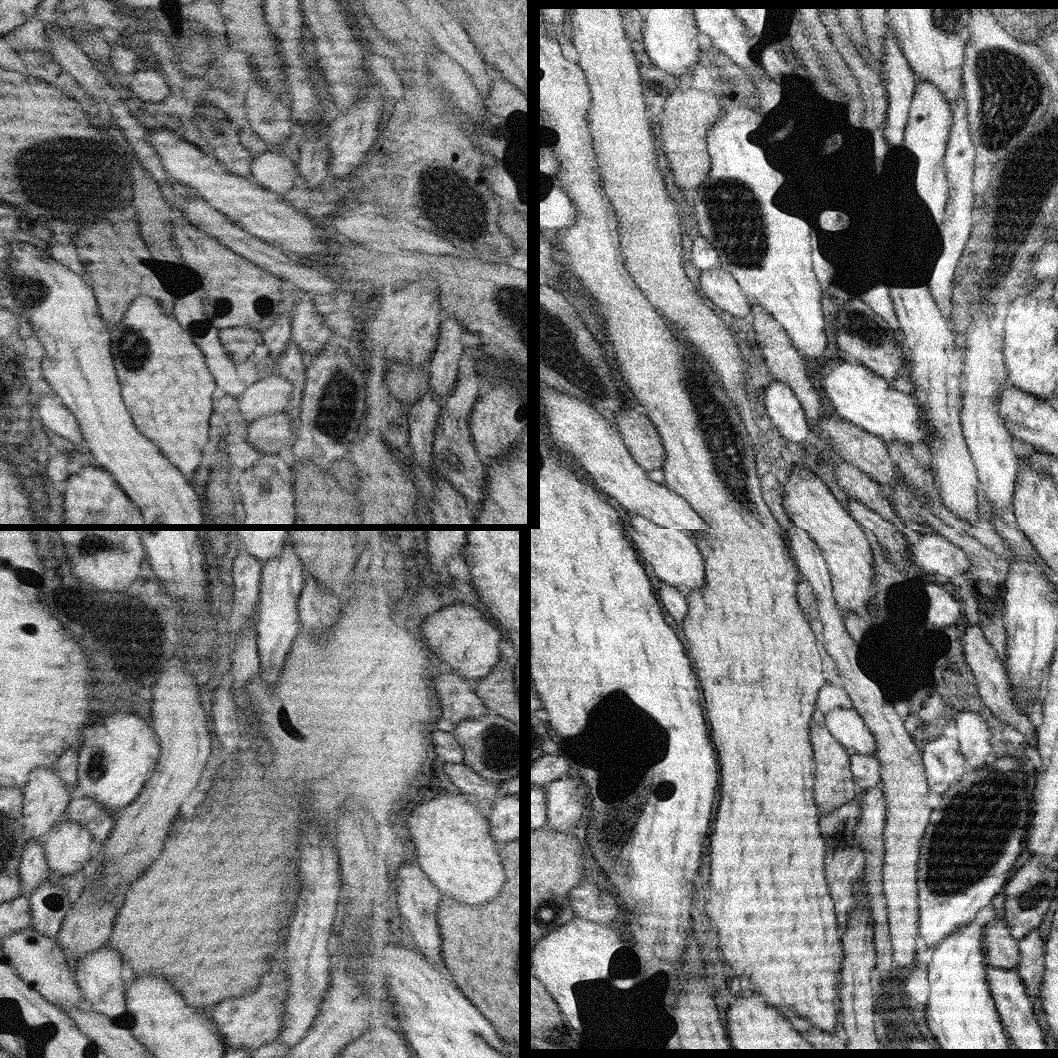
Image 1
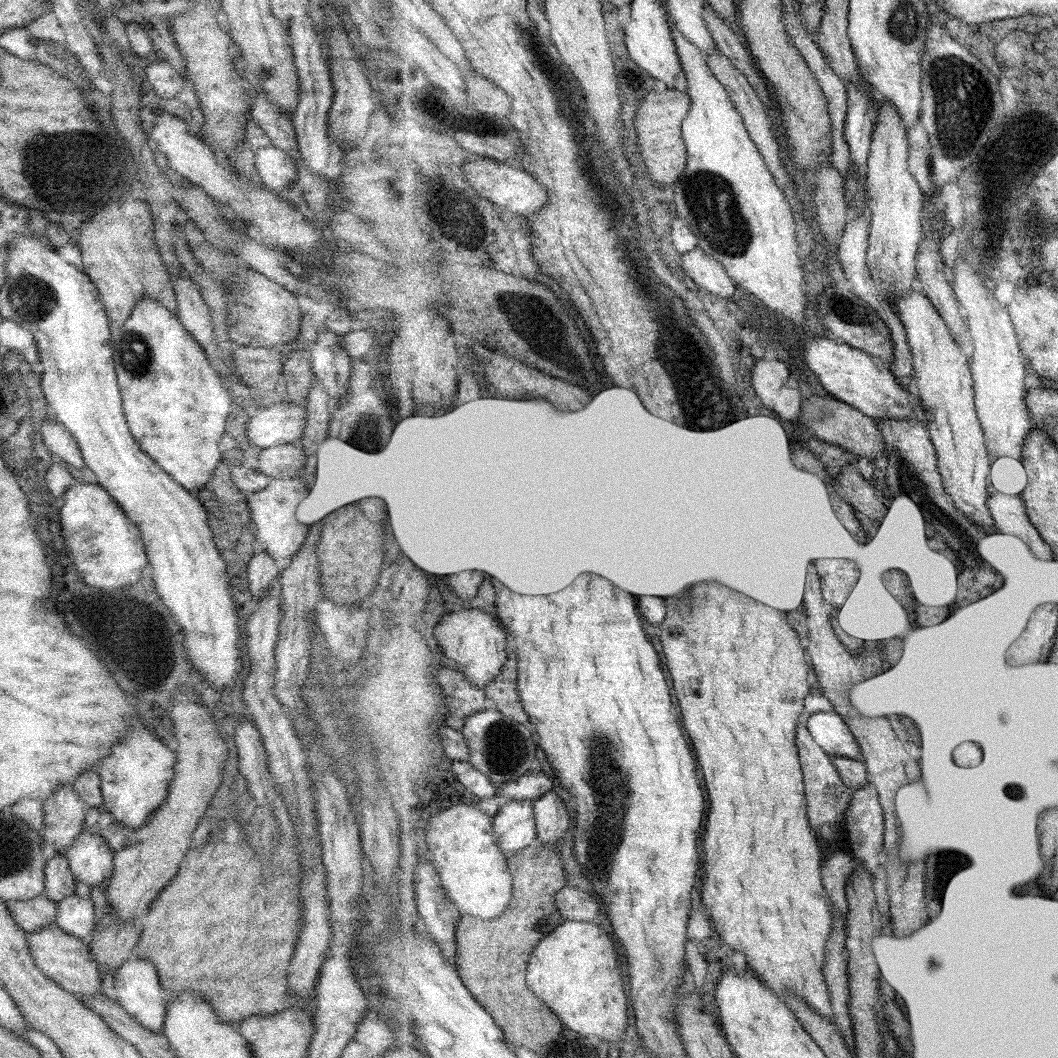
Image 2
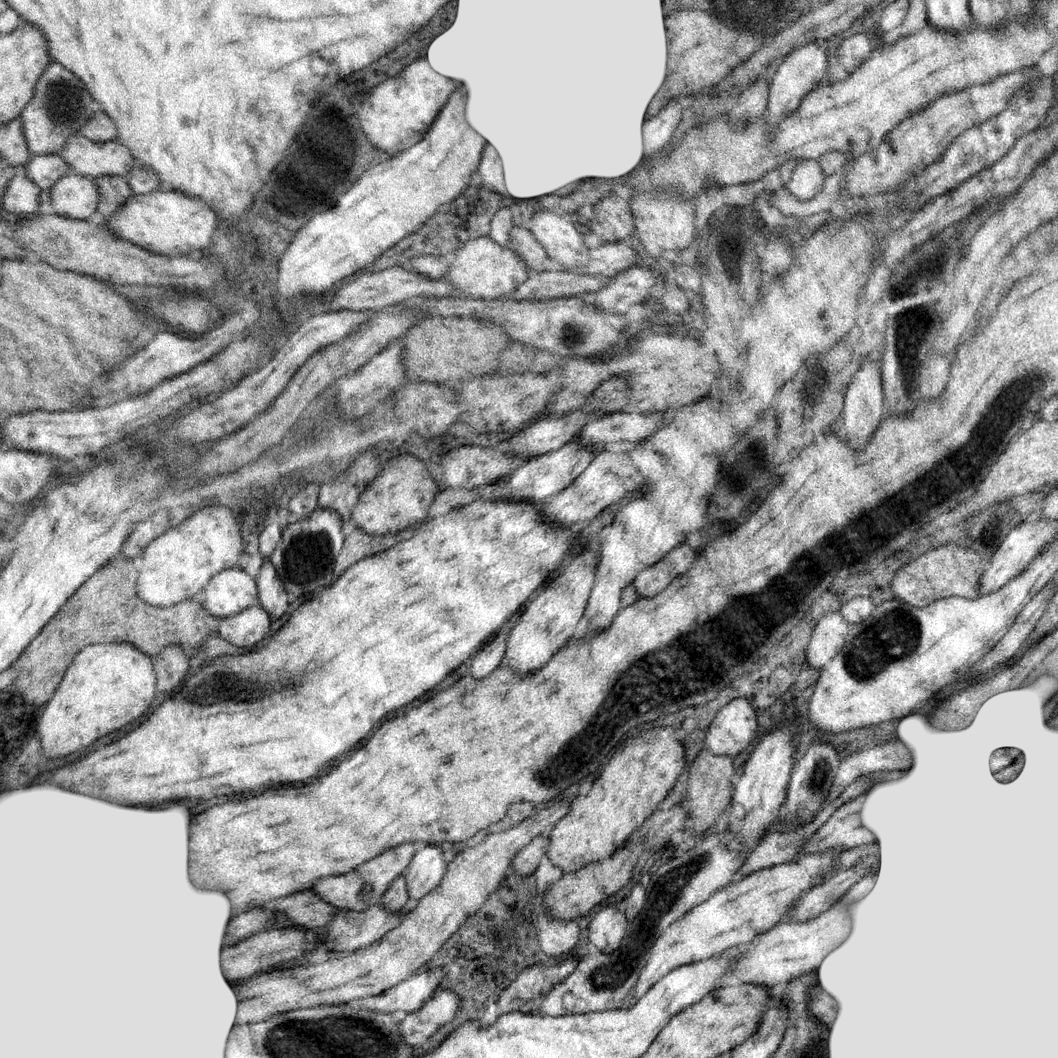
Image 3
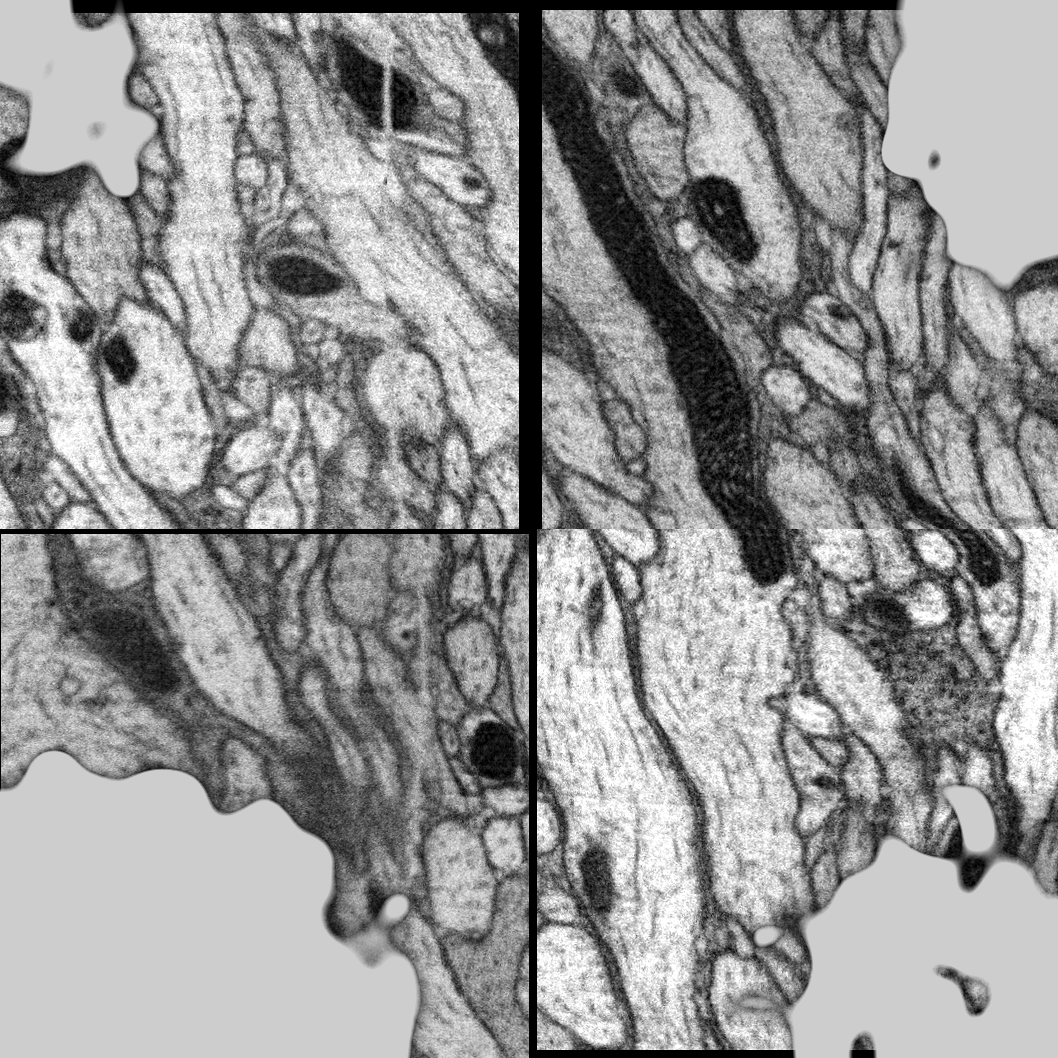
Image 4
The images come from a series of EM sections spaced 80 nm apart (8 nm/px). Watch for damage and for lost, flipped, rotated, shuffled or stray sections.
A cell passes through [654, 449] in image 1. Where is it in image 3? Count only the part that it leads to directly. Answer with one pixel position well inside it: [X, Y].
[655, 581]

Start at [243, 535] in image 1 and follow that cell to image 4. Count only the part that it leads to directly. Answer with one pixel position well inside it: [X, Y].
[273, 517]

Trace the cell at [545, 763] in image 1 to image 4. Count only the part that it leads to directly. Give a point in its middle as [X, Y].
[510, 801]

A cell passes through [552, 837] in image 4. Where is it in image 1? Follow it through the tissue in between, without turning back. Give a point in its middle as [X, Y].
[566, 802]

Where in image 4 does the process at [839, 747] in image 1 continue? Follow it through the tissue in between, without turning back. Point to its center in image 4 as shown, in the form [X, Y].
[821, 785]

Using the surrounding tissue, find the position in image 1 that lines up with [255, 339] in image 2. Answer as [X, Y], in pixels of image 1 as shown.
[241, 322]

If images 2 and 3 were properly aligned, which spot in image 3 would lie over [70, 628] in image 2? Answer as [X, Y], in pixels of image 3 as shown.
[303, 101]

